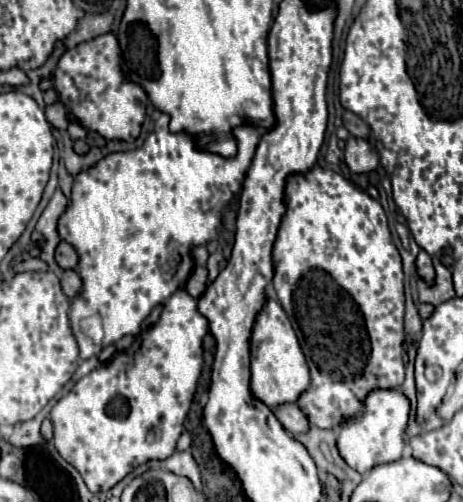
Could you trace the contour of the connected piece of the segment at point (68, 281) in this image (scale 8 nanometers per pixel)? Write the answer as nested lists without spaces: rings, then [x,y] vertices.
[[[65,270],[61,274],[61,288],[65,292],[67,298],[73,298],[79,294],[79,288],[81,288],[81,278],[75,270]]]

